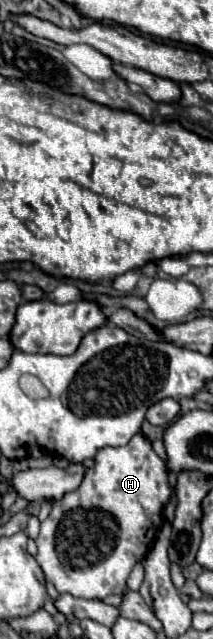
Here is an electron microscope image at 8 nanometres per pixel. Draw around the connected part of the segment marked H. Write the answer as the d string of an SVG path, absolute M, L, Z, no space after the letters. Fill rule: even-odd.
M143 434L133 436L127 446L99 450L95 466L87 470L81 486L61 500L55 500L49 518L41 522L41 532L35 542L41 554L39 566L45 570L47 580L53 582L57 592L77 598L107 598L123 592L131 568L145 558L149 546L157 538L163 524L163 510L169 504L171 494L173 490L169 486L165 462L153 452L151 442Z

